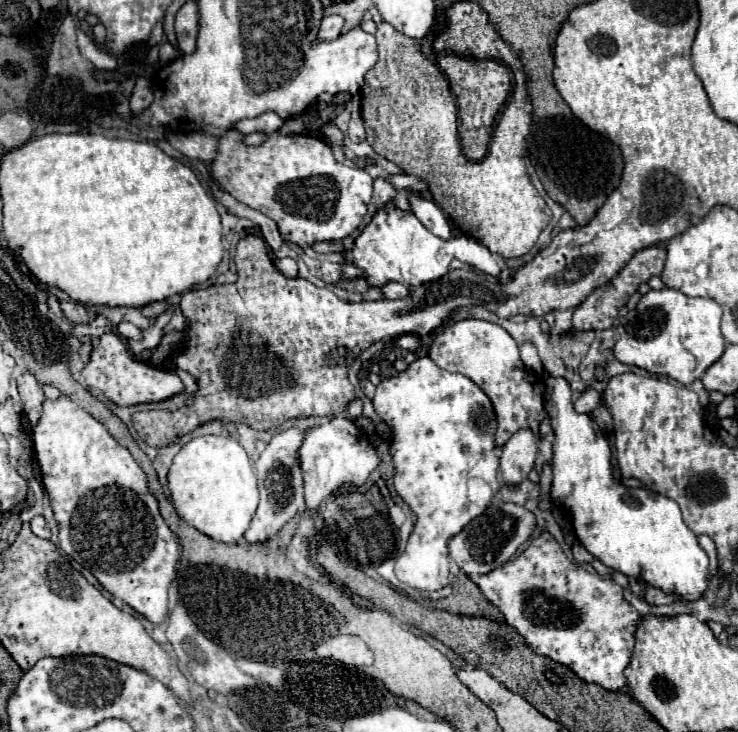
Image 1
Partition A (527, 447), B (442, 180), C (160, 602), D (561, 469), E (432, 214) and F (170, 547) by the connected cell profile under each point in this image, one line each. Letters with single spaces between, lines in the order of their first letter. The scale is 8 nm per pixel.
A
B
C F
D
E

